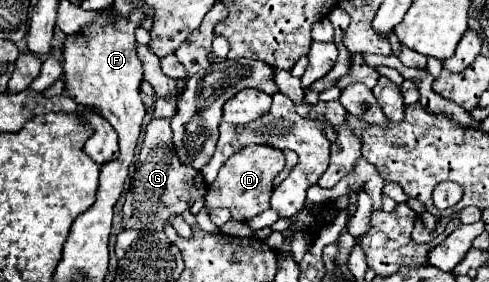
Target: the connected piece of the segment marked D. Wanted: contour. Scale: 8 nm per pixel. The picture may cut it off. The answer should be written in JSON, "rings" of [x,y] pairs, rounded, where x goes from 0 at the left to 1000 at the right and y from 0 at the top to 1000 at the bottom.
{"rings":[[[513,511],[476,546],[452,596],[444,638],[431,652],[431,674],[423,681],[419,730],[423,738],[468,738],[476,780],[505,787],[517,766],[542,752],[554,738],[554,681],[558,681],[558,638],[562,624],[583,596],[583,553],[575,532],[558,518],[538,511]]]}

